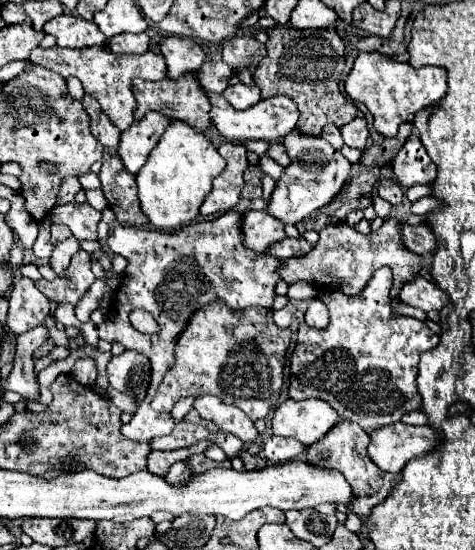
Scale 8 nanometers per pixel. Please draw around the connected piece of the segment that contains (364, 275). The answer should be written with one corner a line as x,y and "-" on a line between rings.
389,218
383,226
371,234
361,234
347,224
331,224
319,232
319,242
311,248
309,254
281,260
277,272
285,282
305,280
317,288
325,284
339,292
353,296
359,294
369,281
369,276
381,266
389,266
393,270
393,300
399,300
399,290
405,282
421,276
421,256
413,254
405,248
401,240
401,222
397,218

